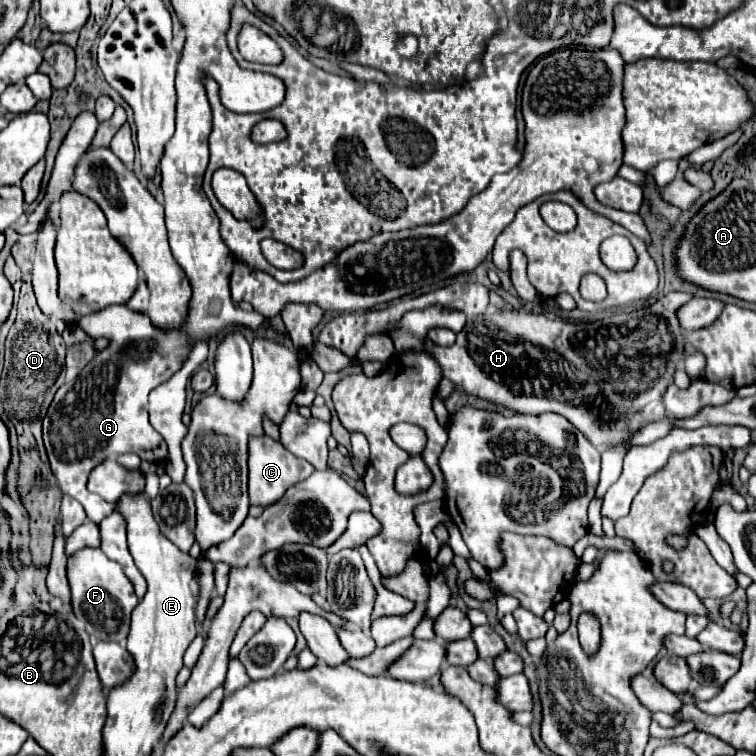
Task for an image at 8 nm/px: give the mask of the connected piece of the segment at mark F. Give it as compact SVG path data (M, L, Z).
M82 549L68 559L68 581L72 589L74 615L84 623L90 641L94 645L100 641L124 643L130 629L130 615L138 605L138 597L132 583L122 573L122 567L110 561L102 549Z

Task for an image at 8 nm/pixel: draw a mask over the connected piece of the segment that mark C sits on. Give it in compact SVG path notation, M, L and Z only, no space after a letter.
M266 435L250 439L248 467L250 467L250 479L248 479L250 503L252 505L262 505L262 507L278 501L278 497L282 497L282 493L290 485L294 485L294 483L310 477L310 473L314 473L314 467L308 461L294 457L290 451L286 451L282 447L282 443L276 443L274 439L270 439Z

